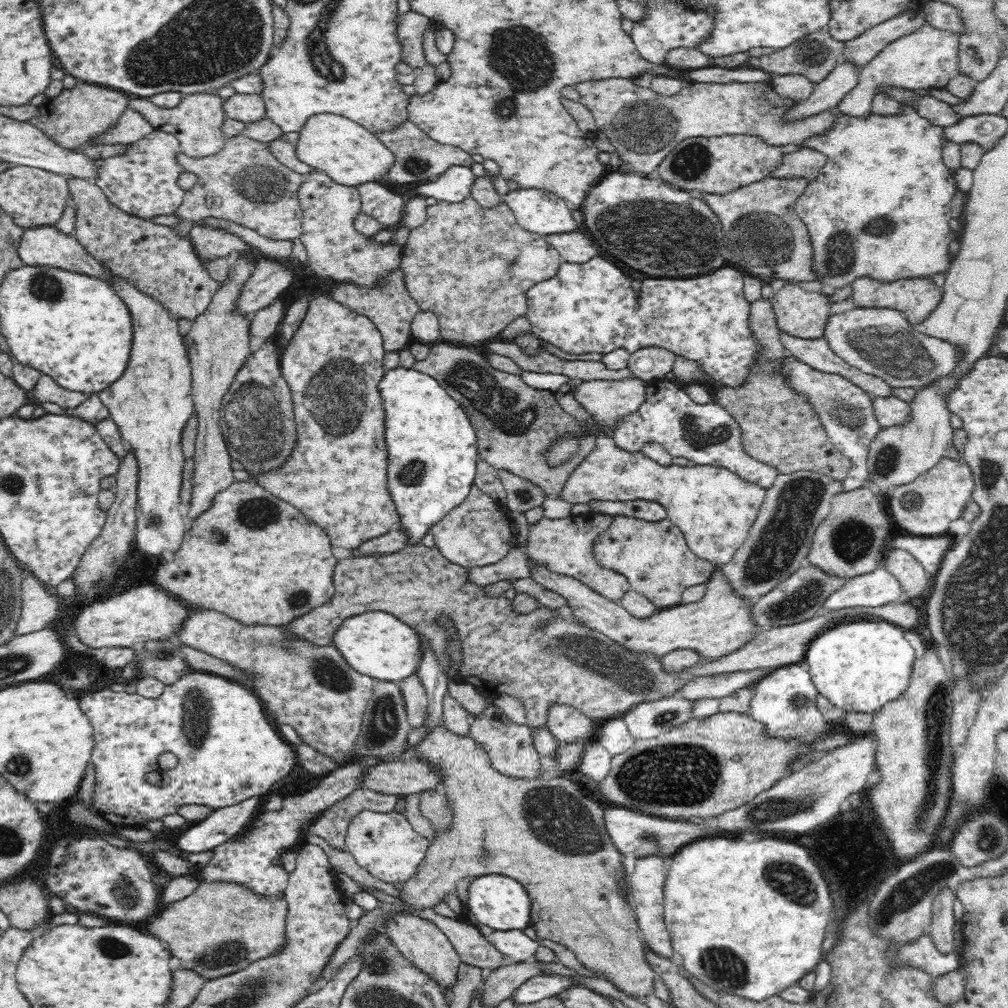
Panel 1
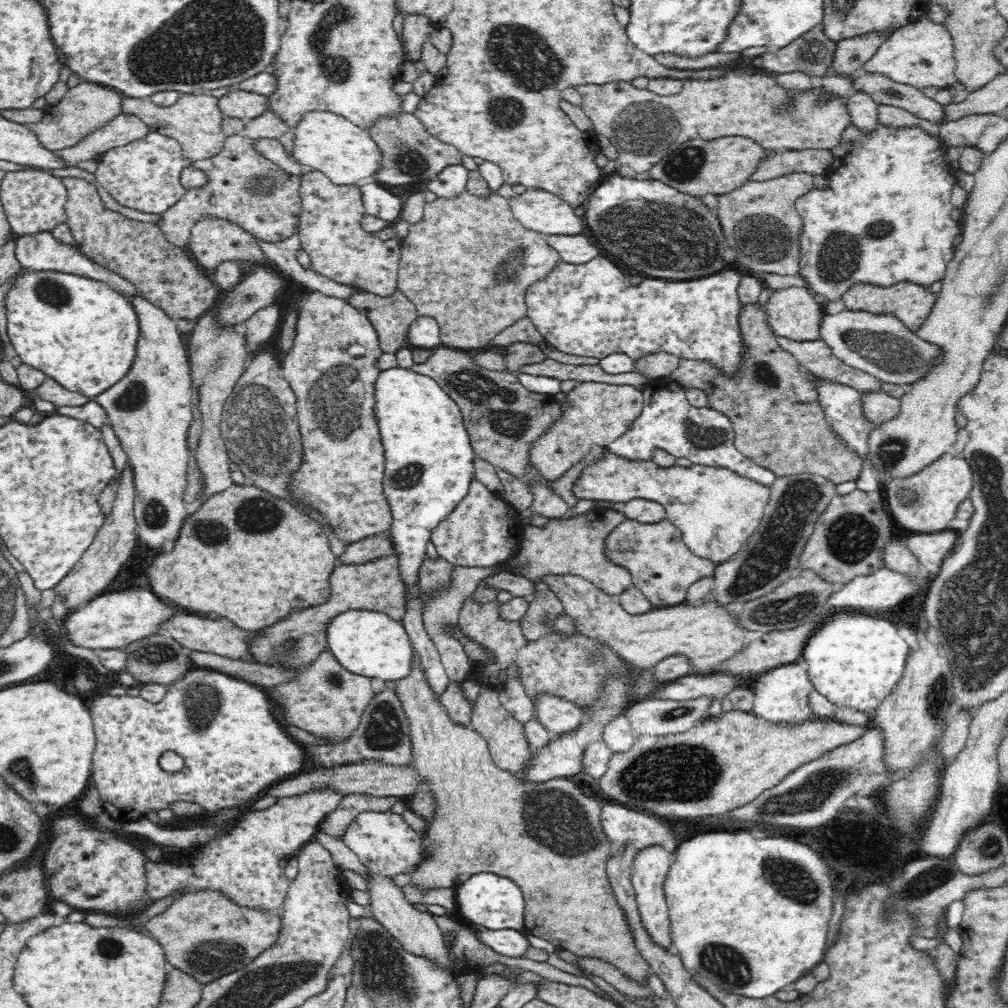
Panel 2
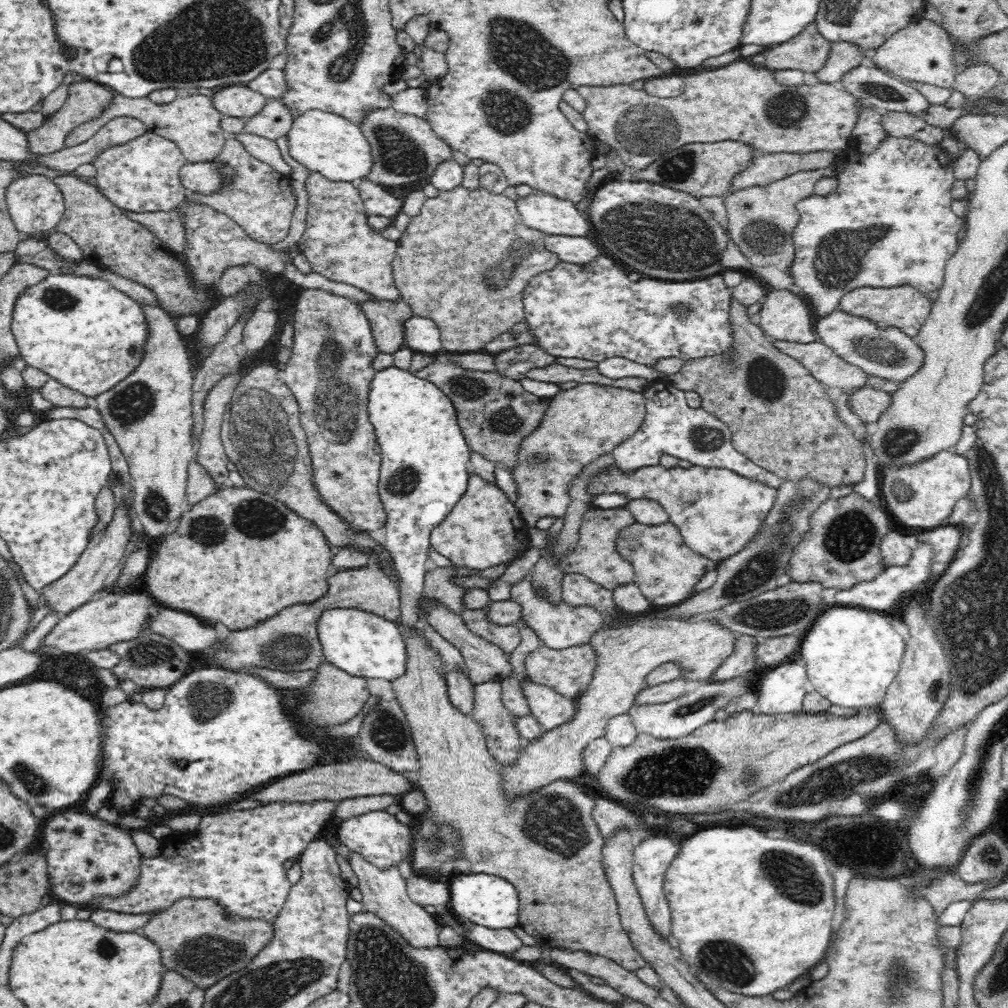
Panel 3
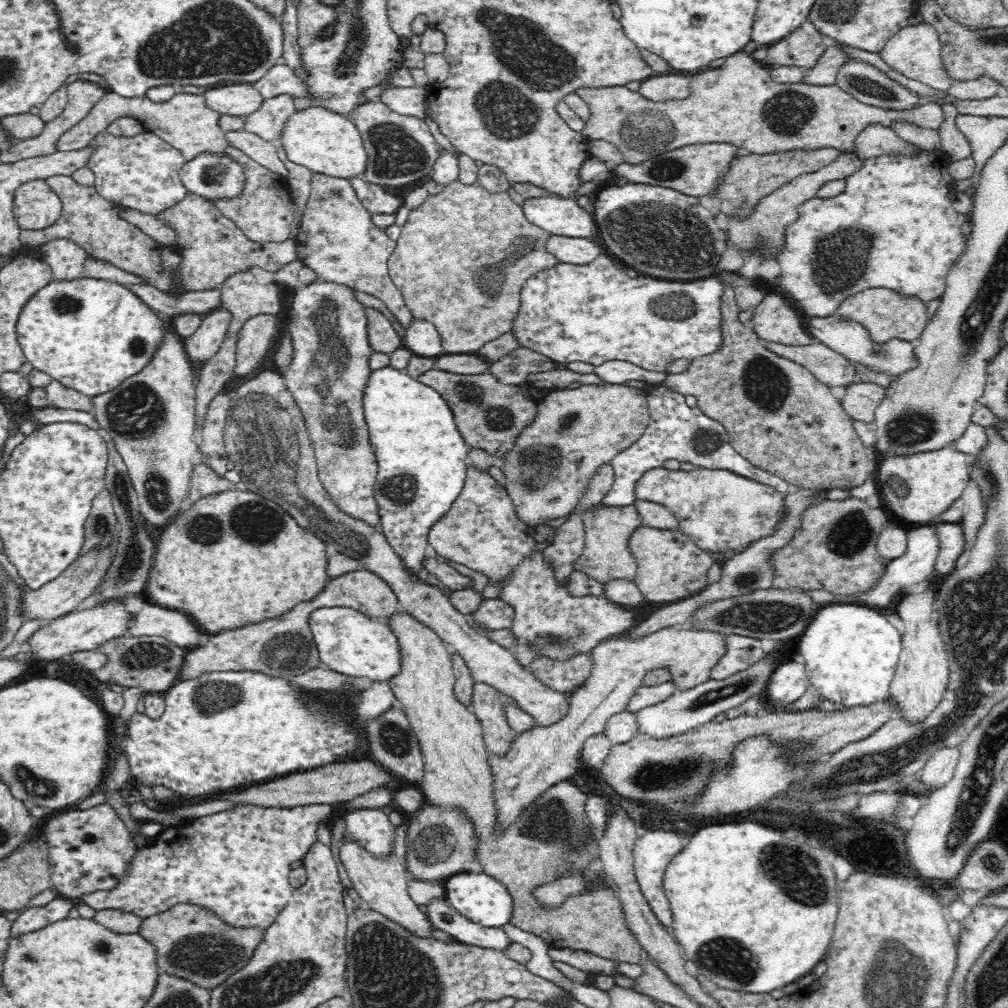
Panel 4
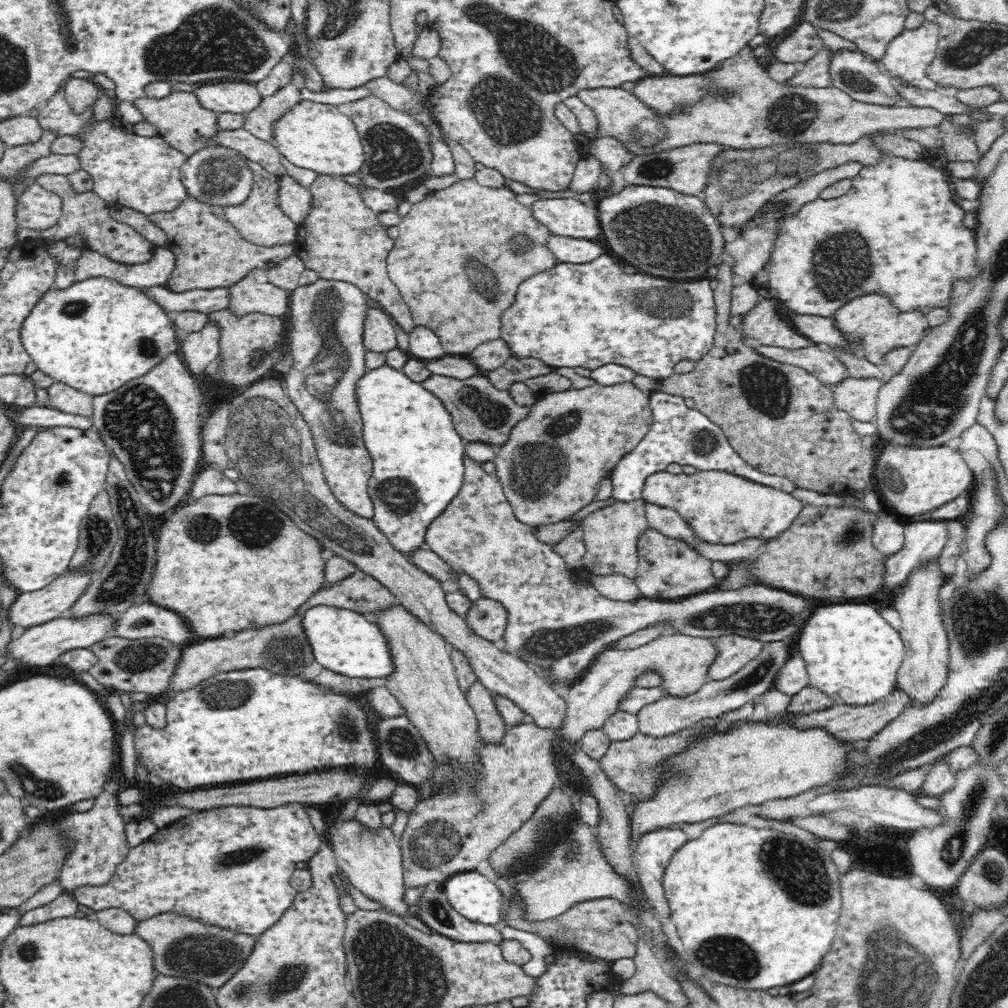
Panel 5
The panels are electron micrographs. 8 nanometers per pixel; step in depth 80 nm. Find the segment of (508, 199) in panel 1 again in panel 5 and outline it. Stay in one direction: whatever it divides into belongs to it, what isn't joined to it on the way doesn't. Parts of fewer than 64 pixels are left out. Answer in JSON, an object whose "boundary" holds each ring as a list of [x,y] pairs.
{"boundary":[[[550,198],[534,202],[531,209],[536,220],[545,224],[552,235],[595,241],[603,233],[599,221],[599,210],[592,202],[584,203],[572,198]]]}

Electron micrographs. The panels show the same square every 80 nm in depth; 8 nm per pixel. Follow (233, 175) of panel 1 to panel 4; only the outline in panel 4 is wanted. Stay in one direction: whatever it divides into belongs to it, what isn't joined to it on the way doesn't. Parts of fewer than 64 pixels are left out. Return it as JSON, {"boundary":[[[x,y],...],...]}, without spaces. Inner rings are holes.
{"boundary":[[[228,145],[224,151],[240,164],[247,179],[242,196],[234,198],[234,200],[228,200],[228,202],[218,200],[218,202],[215,202],[218,210],[226,218],[234,221],[238,228],[254,242],[281,243],[290,239],[295,215],[292,214],[292,207],[290,207],[291,198],[289,198],[289,190],[287,190],[287,176],[270,171],[270,169],[246,156],[238,148]],[[126,208],[119,213],[122,220],[130,222],[130,224],[138,227],[154,241],[159,242],[161,245],[171,247],[176,242],[176,231],[172,227],[168,227],[166,223],[162,223],[156,215],[144,214],[132,208]]]}

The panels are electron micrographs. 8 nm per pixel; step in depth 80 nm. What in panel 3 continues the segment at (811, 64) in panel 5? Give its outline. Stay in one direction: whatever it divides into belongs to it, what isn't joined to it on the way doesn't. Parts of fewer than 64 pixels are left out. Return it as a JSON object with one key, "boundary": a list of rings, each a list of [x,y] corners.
{"boundary":[[[846,42],[831,43],[830,53],[820,71],[815,73],[820,83],[834,84],[839,82],[846,72],[869,62],[872,51],[858,49],[858,46]]]}

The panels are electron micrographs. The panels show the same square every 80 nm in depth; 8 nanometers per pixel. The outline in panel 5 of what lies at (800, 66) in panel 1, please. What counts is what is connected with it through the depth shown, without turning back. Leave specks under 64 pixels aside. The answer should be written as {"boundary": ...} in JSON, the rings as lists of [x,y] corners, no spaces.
{"boundary":[[[803,20],[789,36],[776,46],[774,54],[769,55],[768,60],[804,64],[823,48],[824,45],[816,33],[816,27]]]}

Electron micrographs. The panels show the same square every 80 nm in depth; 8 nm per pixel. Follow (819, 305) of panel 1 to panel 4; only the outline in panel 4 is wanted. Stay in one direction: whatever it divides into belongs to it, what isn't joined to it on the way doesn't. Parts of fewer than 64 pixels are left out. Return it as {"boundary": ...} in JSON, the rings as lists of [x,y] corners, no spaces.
{"boundary":[[[776,291],[765,295],[760,304],[751,310],[752,328],[762,342],[773,342],[786,346],[814,344],[817,340],[810,336],[803,325],[804,315],[801,314],[784,295]]]}

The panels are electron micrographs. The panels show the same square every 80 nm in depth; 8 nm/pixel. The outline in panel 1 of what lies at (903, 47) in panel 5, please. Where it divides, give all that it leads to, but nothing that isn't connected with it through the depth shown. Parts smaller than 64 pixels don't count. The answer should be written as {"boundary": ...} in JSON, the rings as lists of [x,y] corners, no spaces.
{"boundary":[[[925,21],[914,32],[898,36],[894,42],[886,44],[882,51],[862,68],[858,86],[839,102],[837,108],[846,116],[868,120],[874,114],[872,101],[879,87],[906,88],[910,91],[946,89],[950,80],[959,76],[957,51],[956,33],[934,28]]]}

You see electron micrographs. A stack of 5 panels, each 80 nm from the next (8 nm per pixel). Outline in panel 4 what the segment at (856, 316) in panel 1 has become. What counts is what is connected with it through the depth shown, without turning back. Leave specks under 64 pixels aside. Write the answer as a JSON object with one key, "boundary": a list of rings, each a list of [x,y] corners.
{"boundary":[[[830,315],[829,317],[804,316],[803,325],[809,335],[814,337],[817,342],[829,346],[832,350],[844,355],[849,361],[859,362],[864,366],[869,366],[872,370],[890,372],[896,377],[916,366],[914,342],[890,339],[887,343],[876,346],[874,341],[870,339],[869,331],[864,325],[854,321],[844,321],[842,317],[837,315]]]}

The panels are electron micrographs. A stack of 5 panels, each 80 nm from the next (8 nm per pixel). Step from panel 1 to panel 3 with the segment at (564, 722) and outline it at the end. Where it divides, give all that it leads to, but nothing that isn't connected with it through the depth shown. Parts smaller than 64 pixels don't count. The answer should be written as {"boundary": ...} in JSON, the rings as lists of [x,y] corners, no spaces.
{"boundary":[[[528,676],[520,682],[520,689],[526,697],[530,714],[536,717],[543,731],[560,726],[566,720],[570,720],[576,712],[574,699],[562,696],[554,689],[542,684],[532,683]]]}

